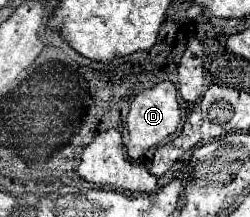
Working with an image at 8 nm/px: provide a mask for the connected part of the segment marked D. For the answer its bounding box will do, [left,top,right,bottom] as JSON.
[127,81,181,159]

